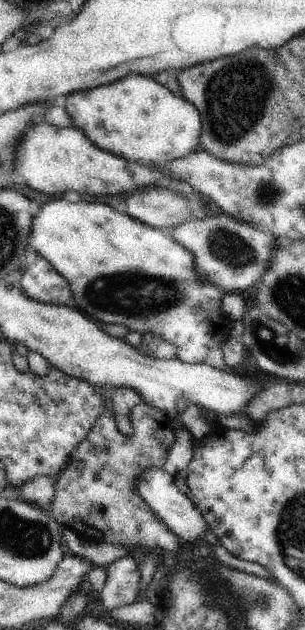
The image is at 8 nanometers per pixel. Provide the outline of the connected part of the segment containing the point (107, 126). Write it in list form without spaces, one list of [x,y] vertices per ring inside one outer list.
[[[128,74],[108,86],[74,92],[66,98],[64,108],[72,127],[82,130],[94,146],[126,160],[166,164],[200,148],[202,121],[196,105],[146,76]]]

